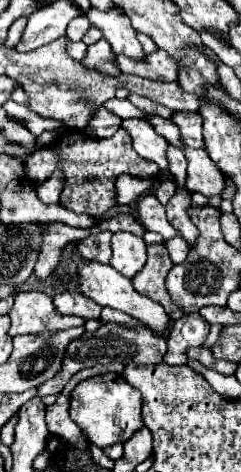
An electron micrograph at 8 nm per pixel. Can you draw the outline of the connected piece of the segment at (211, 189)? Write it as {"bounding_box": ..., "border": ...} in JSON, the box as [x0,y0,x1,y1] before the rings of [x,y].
{"bounding_box":[183,149,225,197],"border":[[[183,149],[189,167],[187,167],[187,187],[189,191],[199,191],[205,197],[219,195],[225,185],[225,175],[217,169],[215,161],[205,153],[205,149]]]}

